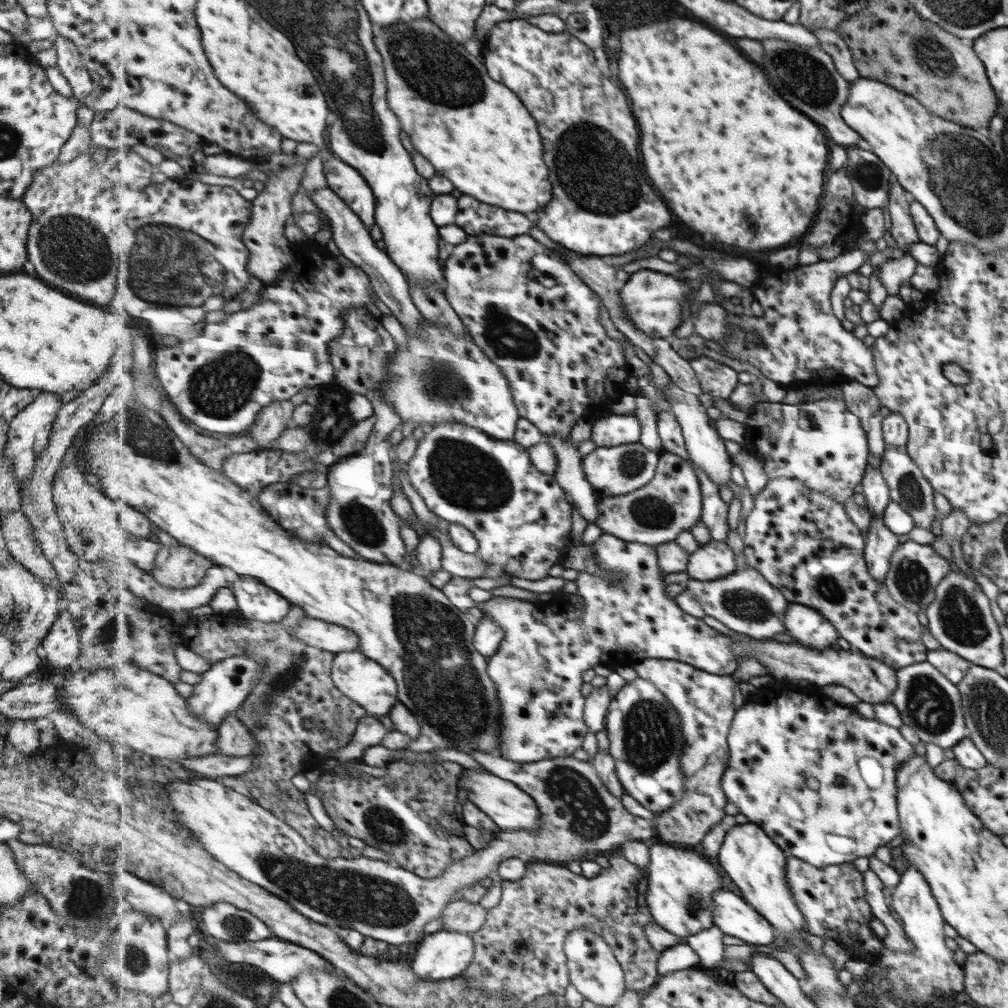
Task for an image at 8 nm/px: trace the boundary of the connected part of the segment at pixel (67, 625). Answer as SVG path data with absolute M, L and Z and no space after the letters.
M62 609L40 642L40 647L45 651L45 664L55 668L73 667L79 656L78 646L72 616Z

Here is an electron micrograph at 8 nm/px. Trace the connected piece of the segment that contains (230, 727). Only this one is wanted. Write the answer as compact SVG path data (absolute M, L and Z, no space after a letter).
M237 712L224 720L219 732L221 734L221 738L219 738L221 755L250 757L255 752L255 748L257 748L255 737L249 733L249 728L243 725L241 719L237 717Z

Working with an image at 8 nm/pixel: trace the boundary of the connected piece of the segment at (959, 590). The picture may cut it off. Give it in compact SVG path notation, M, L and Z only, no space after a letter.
M950 569L937 586L934 586L933 602L926 608L925 615L929 634L943 649L954 652L970 664L988 667L989 670L1003 664L1001 636L997 630L997 622L991 616L985 594L973 580L965 578L963 574L955 574Z

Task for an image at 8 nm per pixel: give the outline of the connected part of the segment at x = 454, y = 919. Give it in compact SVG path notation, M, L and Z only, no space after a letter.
M453 900L442 914L444 930L474 934L484 928L488 920L489 908L477 902Z

